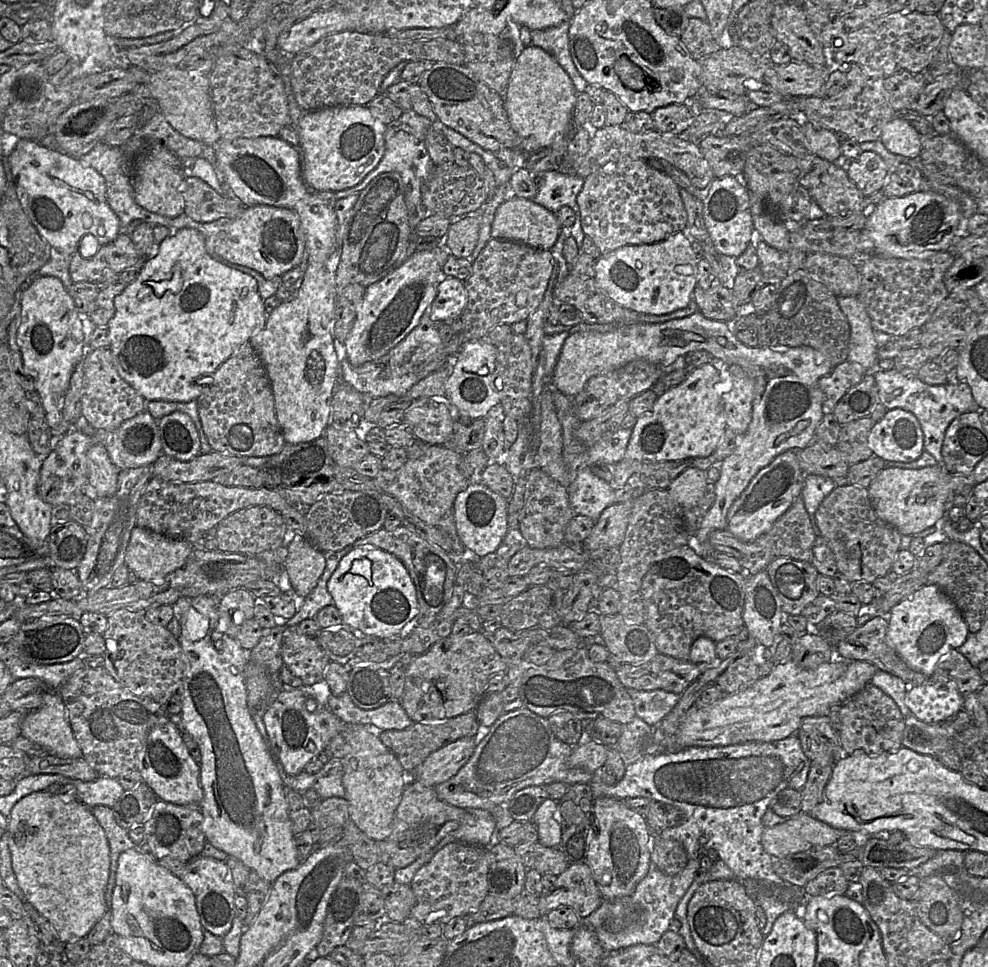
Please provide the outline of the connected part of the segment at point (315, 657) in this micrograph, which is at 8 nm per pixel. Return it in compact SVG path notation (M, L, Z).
M287 627L282 640L283 665L300 678L303 686L312 686L323 680L330 660L317 642L296 630Z

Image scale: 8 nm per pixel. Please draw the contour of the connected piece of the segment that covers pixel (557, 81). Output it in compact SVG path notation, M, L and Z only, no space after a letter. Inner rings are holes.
M525 47L515 60L503 93L510 125L520 137L520 149L534 153L557 140L568 129L578 94L571 78L552 55L540 47Z

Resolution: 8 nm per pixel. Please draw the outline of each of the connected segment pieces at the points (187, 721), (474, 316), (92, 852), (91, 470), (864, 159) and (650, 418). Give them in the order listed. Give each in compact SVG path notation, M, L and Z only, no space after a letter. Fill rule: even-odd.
M209 595L180 597L172 606L174 617L180 624L180 636L177 639L184 662L181 716L186 731L196 741L201 752L199 766L203 798L199 807L206 841L229 856L238 858L272 884L284 872L298 867L302 860L295 845L288 813L287 789L248 706L244 671L249 651L241 647L235 638L217 630L218 600Z
M491 238L472 263L471 275L464 281L467 304L460 316L459 350L466 342L485 337L499 324L526 321L542 302L552 271L550 250L536 249L513 240Z
M38 791L21 798L7 818L12 868L23 895L50 923L64 945L86 937L106 912L105 892L110 876L109 842L91 808L68 795Z
M94 443L87 451L89 486L93 487L97 498L110 497L118 489L117 468L110 460L105 447Z
M863 151L845 165L849 179L865 197L880 192L891 172L883 158L873 151Z
M718 358L693 369L677 386L659 394L651 411L638 417L626 449L624 458L614 468L614 489L624 487L637 470L637 463L649 461L676 461L687 458L700 458L712 455L720 444L726 428L726 413L723 395L733 387L728 365Z

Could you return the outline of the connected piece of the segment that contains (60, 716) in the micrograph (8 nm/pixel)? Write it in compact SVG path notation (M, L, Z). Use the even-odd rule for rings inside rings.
M47 691L43 704L25 714L21 735L45 748L50 755L59 758L83 757L59 692Z

